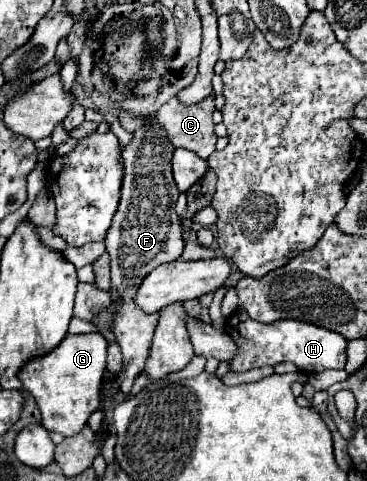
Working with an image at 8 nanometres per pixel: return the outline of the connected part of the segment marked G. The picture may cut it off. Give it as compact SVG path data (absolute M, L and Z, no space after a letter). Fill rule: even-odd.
M67 333L63 343L59 343L55 351L49 351L43 357L37 355L21 367L19 381L23 383L23 391L35 397L43 415L43 425L49 431L71 437L87 423L89 415L99 407L99 389L105 373L105 357L107 341L101 333Z

